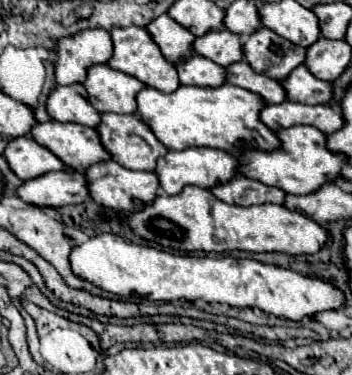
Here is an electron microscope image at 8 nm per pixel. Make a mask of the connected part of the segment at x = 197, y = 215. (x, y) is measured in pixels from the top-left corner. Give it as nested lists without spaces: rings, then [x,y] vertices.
[[[185,186],[183,188],[183,192],[181,194],[175,194],[175,196],[167,196],[165,192],[159,192],[159,198],[151,204],[151,206],[145,206],[145,210],[143,212],[133,212],[131,216],[129,216],[129,226],[133,228],[133,232],[135,234],[139,234],[139,236],[143,236],[145,240],[153,240],[153,242],[157,242],[159,246],[163,246],[163,248],[171,248],[171,250],[183,250],[183,252],[197,252],[197,250],[205,250],[205,252],[229,252],[229,250],[245,250],[245,252],[283,252],[283,254],[315,254],[315,252],[319,252],[325,244],[327,244],[327,240],[329,240],[329,232],[323,228],[323,226],[319,226],[315,220],[311,220],[311,218],[307,218],[305,214],[301,214],[301,212],[293,212],[293,210],[289,210],[289,208],[285,208],[285,206],[279,206],[279,204],[259,204],[259,206],[229,206],[229,204],[225,204],[225,202],[221,202],[221,200],[217,200],[213,194],[211,194],[211,190],[205,190],[205,188],[199,188],[199,186]]]

